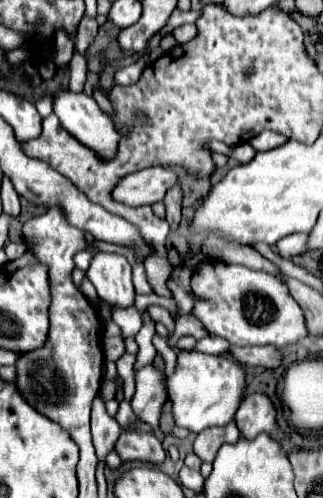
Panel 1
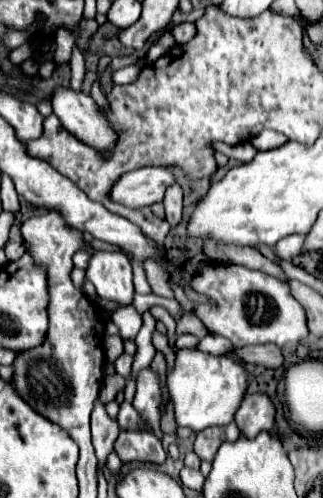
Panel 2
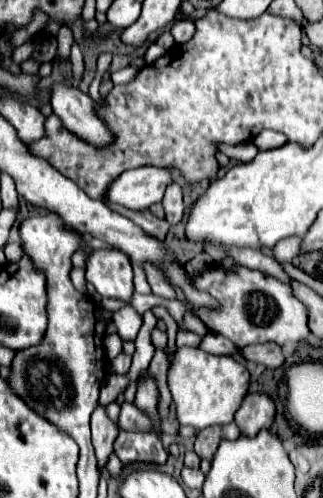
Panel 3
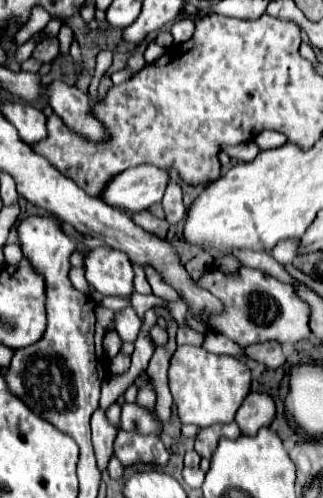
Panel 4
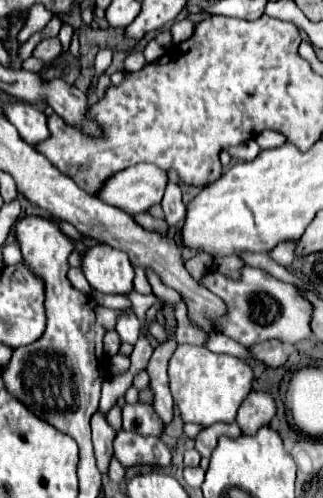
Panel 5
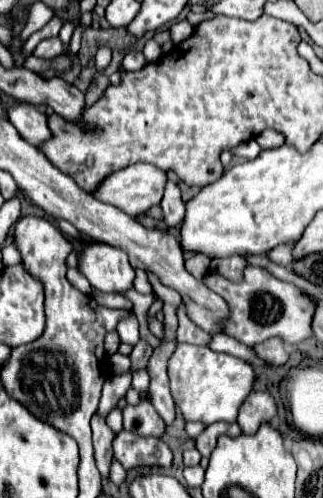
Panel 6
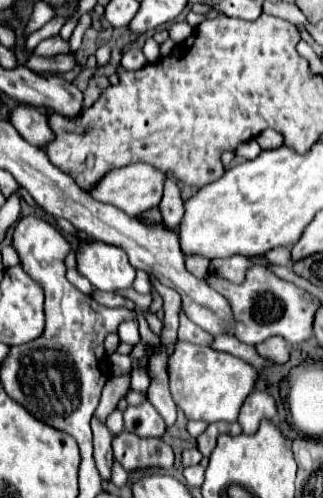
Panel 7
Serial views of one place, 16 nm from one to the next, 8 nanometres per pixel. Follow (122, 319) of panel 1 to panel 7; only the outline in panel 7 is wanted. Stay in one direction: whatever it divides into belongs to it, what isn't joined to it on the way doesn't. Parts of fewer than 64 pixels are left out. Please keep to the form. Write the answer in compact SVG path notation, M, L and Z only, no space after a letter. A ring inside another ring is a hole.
M134 318L120 322L120 326L118 326L118 336L120 336L120 340L126 342L126 344L138 344L138 342L140 342L138 322L136 322Z

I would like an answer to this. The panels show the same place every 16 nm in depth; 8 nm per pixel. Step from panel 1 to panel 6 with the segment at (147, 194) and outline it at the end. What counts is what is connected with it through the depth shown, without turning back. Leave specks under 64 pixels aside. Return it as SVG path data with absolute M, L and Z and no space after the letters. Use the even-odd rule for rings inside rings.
M134 164L112 172L94 192L94 198L136 216L146 212L150 206L160 204L164 184L166 172L152 164Z

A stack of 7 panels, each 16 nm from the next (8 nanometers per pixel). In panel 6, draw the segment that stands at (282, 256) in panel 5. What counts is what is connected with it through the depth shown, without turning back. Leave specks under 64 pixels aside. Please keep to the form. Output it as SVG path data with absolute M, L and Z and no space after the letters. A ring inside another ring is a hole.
M280 244L280 248L274 248L272 252L268 252L268 256L276 262L276 264L282 264L282 266L290 266L294 256L292 256L292 248L294 244Z

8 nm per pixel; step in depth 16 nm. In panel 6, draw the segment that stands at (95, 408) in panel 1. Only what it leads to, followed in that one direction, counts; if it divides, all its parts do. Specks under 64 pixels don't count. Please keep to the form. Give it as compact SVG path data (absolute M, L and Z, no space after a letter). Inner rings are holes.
M98 414L92 418L92 440L94 440L94 456L96 456L96 466L102 476L108 476L110 472L110 462L112 462L112 440L114 432L106 424L106 420Z

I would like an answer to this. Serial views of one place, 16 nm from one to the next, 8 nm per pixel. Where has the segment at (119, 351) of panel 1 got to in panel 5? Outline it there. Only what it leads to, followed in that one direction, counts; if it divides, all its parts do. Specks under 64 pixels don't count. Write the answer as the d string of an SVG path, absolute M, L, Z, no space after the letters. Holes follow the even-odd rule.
M107 332L104 337L104 349L108 350L108 354L116 354L118 350L120 350L120 338L118 338L118 333L114 332Z

